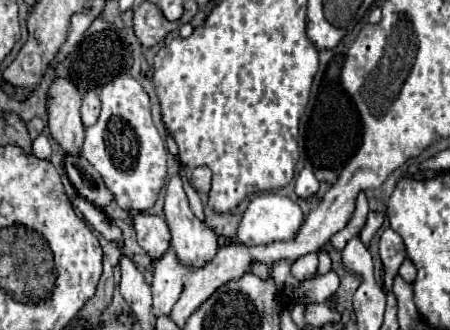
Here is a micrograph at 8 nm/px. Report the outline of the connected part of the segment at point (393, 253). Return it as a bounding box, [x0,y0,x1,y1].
[380,229,406,289]

